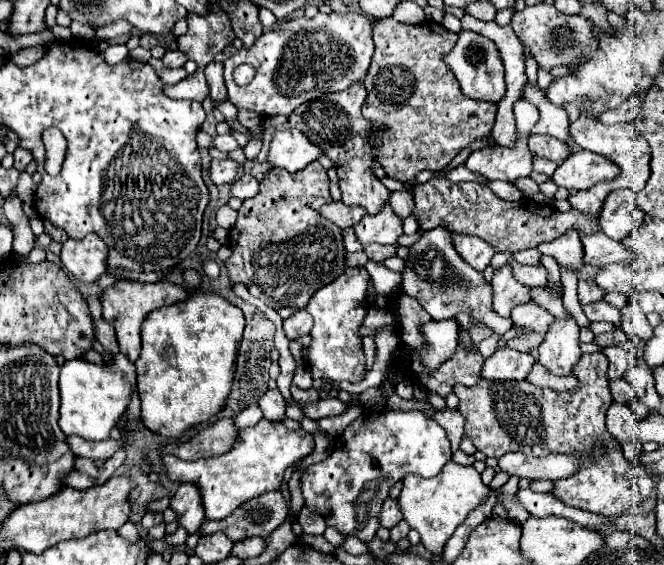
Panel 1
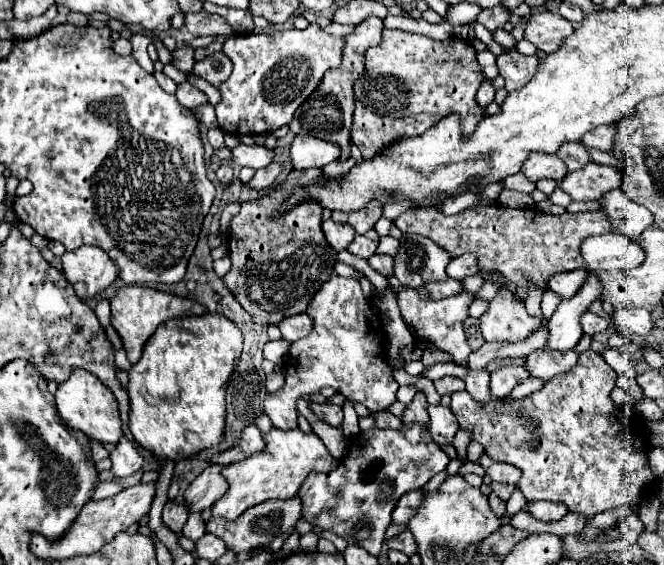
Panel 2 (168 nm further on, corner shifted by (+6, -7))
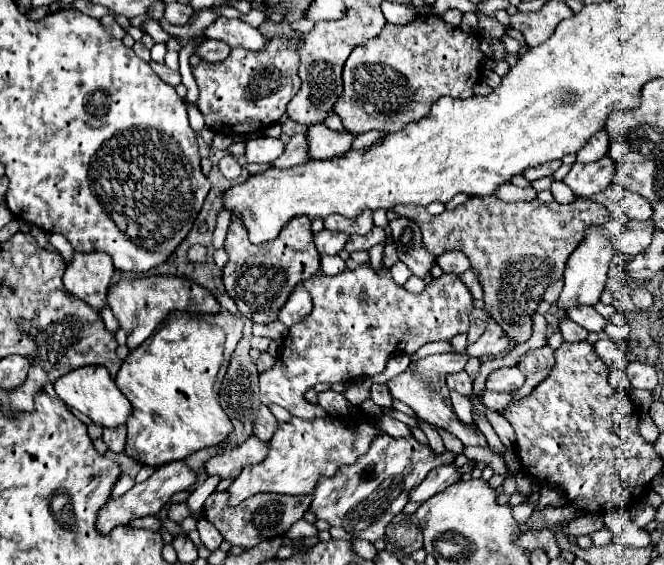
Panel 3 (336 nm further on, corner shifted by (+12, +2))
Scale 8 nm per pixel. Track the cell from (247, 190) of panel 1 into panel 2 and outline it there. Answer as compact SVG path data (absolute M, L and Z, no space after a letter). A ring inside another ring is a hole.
M270 163L268 167L258 169L258 171L256 171L256 175L254 175L254 179L252 179L248 185L250 185L250 187L254 187L254 189L270 187L270 185L276 181L276 177L282 173L282 169L284 169L284 165L282 165L282 163Z

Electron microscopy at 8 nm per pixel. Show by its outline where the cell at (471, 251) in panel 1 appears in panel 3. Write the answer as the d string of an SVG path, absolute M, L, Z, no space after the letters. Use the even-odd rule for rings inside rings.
M450 250L450 252L444 252L442 256L438 256L438 266L444 270L444 272L452 272L452 274L464 274L466 270L470 270L470 262L468 258L458 252L458 250Z

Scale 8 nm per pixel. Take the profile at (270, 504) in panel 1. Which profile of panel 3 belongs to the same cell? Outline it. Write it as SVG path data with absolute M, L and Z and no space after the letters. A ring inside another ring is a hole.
M214 492L204 504L204 516L212 522L224 540L244 548L252 548L262 540L270 540L288 532L288 528L302 518L312 502L312 494L306 496L284 496L284 494L254 494L252 498L240 502L238 506L228 506L226 492Z

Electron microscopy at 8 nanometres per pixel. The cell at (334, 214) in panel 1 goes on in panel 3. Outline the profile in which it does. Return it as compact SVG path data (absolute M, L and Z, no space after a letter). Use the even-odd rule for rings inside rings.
M324 228L318 234L314 234L314 244L320 254L338 254L346 242L348 242L348 234L344 232Z

